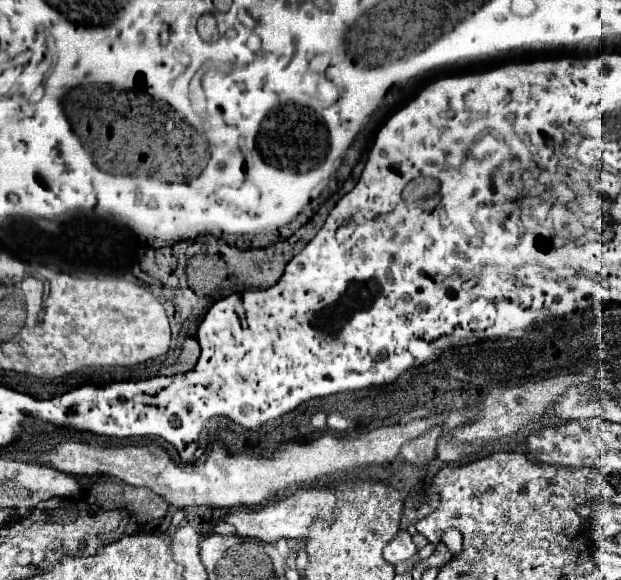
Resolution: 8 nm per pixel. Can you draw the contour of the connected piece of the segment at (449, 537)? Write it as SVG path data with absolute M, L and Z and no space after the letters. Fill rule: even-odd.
M448 529L448 531L444 531L442 541L444 541L448 547L452 547L454 555L458 555L458 553L462 551L462 535L460 535L458 529Z

